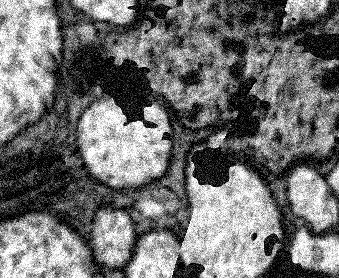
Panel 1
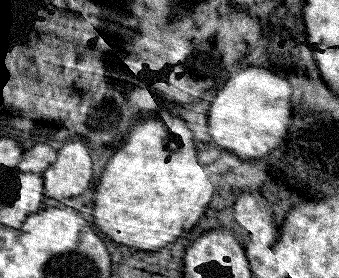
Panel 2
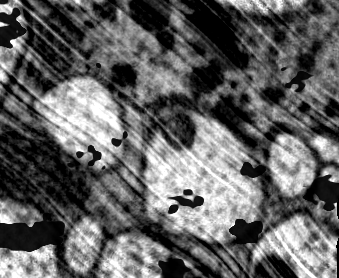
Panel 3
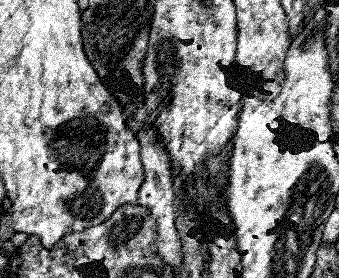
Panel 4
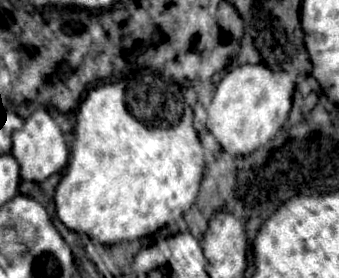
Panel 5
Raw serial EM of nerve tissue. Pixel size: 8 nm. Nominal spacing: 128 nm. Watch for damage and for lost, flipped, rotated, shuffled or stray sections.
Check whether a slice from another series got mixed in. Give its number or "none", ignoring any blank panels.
4

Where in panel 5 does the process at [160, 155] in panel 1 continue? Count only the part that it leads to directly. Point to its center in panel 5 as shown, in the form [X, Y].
[252, 107]

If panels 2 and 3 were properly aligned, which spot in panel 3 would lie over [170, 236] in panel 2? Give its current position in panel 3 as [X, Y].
[185, 234]

